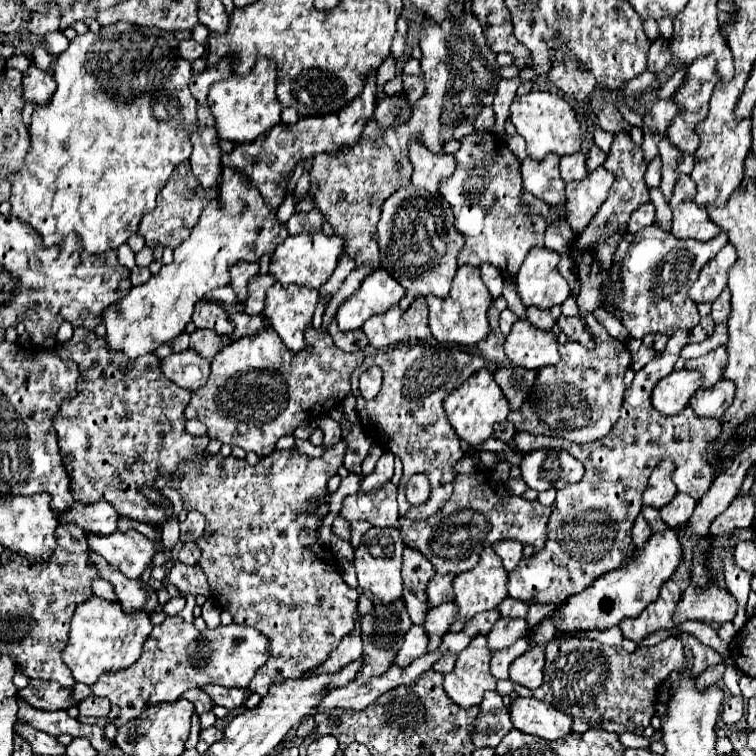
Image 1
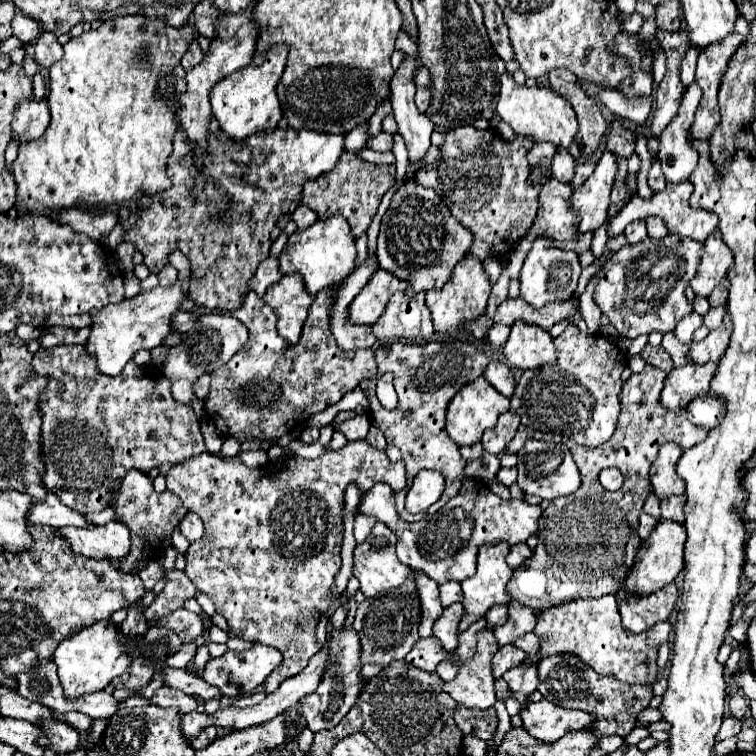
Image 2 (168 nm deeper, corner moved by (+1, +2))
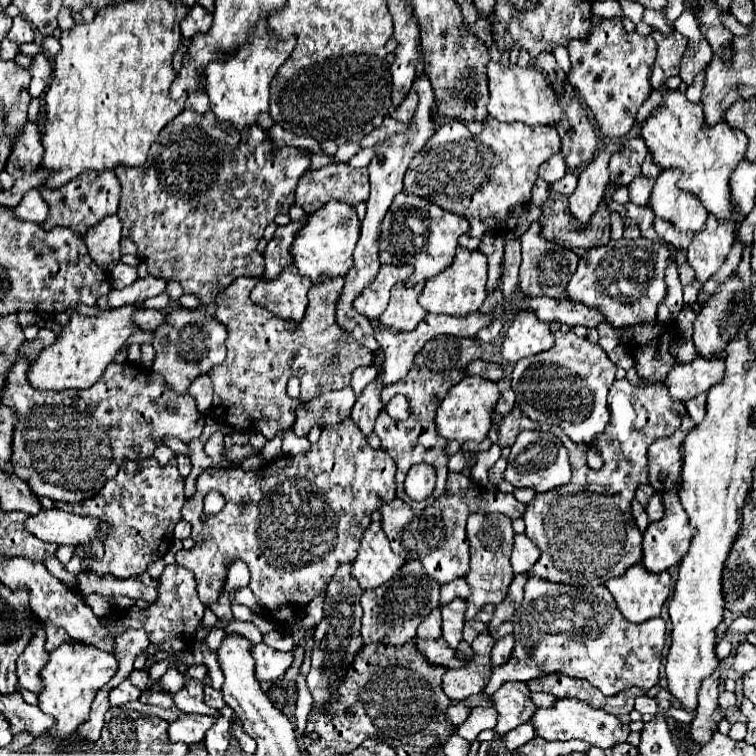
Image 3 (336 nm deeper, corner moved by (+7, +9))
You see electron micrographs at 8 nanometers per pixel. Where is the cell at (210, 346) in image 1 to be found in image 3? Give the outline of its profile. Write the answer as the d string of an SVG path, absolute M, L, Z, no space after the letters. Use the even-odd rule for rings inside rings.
M180 307L166 317L164 325L156 329L156 337L152 343L152 347L156 349L152 371L160 373L166 379L166 383L172 387L172 391L182 395L188 391L190 383L198 375L208 373L214 365L220 365L224 361L226 337L228 337L226 325L216 321L212 315L206 315L200 309Z

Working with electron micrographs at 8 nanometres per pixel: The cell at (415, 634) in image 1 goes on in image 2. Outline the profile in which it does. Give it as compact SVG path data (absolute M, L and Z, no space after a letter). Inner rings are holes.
M434 636L430 638L420 638L414 648L408 652L406 656L406 662L408 664L414 664L416 668L420 670L426 670L426 672L434 672L436 666L440 662L446 662L446 660L456 660L450 652L446 652L442 646L440 646L440 640L436 640Z

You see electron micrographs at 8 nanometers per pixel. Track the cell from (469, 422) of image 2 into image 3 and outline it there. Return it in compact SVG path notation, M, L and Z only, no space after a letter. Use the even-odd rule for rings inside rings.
M466 375L460 383L456 383L448 391L448 395L442 399L442 403L436 409L438 433L442 437L446 437L448 441L456 439L460 443L464 443L468 439L474 439L474 441L486 439L490 421L492 421L492 407L496 405L498 399L500 399L500 391L498 391L496 383L486 381L478 375Z

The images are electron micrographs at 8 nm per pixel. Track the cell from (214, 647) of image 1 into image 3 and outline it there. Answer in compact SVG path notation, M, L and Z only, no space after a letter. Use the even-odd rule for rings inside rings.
M266 643L252 647L252 657L256 659L256 679L258 681L276 681L292 665L292 653L282 653Z

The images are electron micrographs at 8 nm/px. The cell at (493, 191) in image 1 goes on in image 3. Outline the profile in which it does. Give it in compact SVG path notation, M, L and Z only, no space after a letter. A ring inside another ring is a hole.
M488 117L482 121L482 133L472 135L466 123L448 121L436 129L424 149L412 159L404 175L404 189L466 217L470 231L460 237L460 245L478 249L482 237L500 233L506 227L514 205L528 205L532 201L538 167L554 151L558 153L560 147L558 131L550 125L500 123Z

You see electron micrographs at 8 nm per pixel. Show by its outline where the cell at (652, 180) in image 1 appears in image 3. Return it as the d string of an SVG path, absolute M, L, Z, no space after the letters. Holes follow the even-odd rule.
M638 175L638 179L630 183L630 201L644 207L648 203L648 199L650 199L654 183L656 181L650 179L650 177L646 177L646 175Z

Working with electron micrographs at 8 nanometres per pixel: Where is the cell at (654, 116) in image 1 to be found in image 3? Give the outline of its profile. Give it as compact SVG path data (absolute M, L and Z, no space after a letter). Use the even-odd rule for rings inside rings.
M658 29L652 31L652 37L658 43L658 57L652 65L650 83L654 89L660 89L668 77L678 75L680 59L682 59L682 53L686 49L686 37L682 33L676 33L676 31L672 31L670 35L664 35Z

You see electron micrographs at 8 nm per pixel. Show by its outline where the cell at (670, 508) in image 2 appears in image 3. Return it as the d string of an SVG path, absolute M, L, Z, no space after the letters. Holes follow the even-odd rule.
M654 493L654 497L650 499L650 505L646 505L646 513L650 517L650 521L658 521L664 517L664 499L662 493Z

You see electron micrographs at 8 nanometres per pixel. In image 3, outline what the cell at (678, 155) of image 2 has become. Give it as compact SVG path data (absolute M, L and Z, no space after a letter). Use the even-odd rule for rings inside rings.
M704 71L696 75L696 79L694 79L692 85L688 85L688 89L686 89L686 97L688 97L690 101L700 101L702 85L704 85Z

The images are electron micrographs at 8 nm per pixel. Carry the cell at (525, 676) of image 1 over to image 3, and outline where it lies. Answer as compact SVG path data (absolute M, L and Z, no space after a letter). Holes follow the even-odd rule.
M508 681L504 683L494 695L494 709L498 711L498 725L494 731L498 735L508 733L510 729L526 723L530 719L530 713L534 713L534 703L530 701L530 689L526 683L520 681Z

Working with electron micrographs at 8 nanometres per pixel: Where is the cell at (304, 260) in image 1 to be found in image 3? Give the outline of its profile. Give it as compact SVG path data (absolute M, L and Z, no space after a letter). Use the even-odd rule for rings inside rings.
M328 201L318 211L314 211L308 223L294 235L290 245L290 255L298 271L314 285L320 281L320 277L344 277L352 265L352 253L358 241L358 225L360 221L356 217L356 209L340 201Z

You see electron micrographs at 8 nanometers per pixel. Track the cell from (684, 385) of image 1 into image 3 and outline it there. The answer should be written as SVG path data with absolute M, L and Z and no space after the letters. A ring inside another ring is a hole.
M696 357L692 363L676 363L674 369L670 369L664 385L668 387L672 399L688 401L690 397L696 397L722 381L722 375L724 361Z

